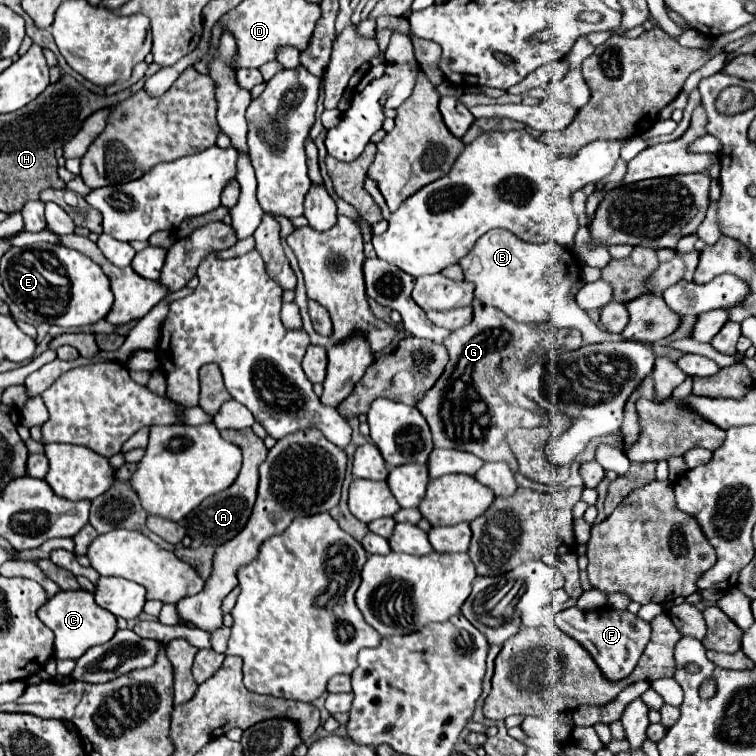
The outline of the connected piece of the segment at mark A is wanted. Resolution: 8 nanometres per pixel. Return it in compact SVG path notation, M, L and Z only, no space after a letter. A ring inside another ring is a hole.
M243 428L243 430L221 430L221 436L227 442L233 442L241 448L243 452L243 468L237 476L237 480L223 492L203 500L203 504L199 504L199 508L195 508L195 512L191 512L191 516L187 516L185 520L185 528L187 534L199 542L199 544L211 544L211 546L221 546L225 542L229 542L231 538L235 538L247 524L253 506L255 506L255 498L257 498L257 484L259 484L259 466L267 456L267 448L263 444L263 440L251 430L251 428Z

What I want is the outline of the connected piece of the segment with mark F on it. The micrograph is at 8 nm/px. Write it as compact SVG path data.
M577 606L559 612L559 628L575 638L587 652L595 658L601 672L609 680L621 680L633 672L637 666L637 660L651 640L651 622L641 620L637 614L631 614L629 610L613 610L613 608L599 608L593 612L581 610Z

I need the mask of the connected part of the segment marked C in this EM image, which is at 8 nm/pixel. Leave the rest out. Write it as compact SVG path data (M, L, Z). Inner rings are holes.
M71 590L71 592L57 592L53 598L49 598L37 612L39 620L53 630L55 634L55 644L53 644L53 656L57 660L75 660L83 652L87 652L91 646L105 644L111 640L111 636L117 630L115 616L101 608L95 600L93 594L87 590Z

